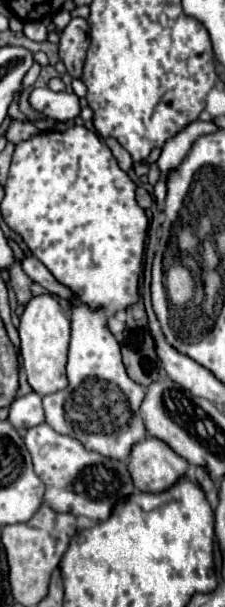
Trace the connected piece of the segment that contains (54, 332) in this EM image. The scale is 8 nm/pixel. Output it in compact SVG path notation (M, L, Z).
M51 294L35 296L27 306L19 322L19 338L21 338L21 354L25 360L25 372L31 388L45 396L57 390L63 390L67 386L67 350L69 350L69 338L71 338L71 322L69 316L59 306L57 298Z

